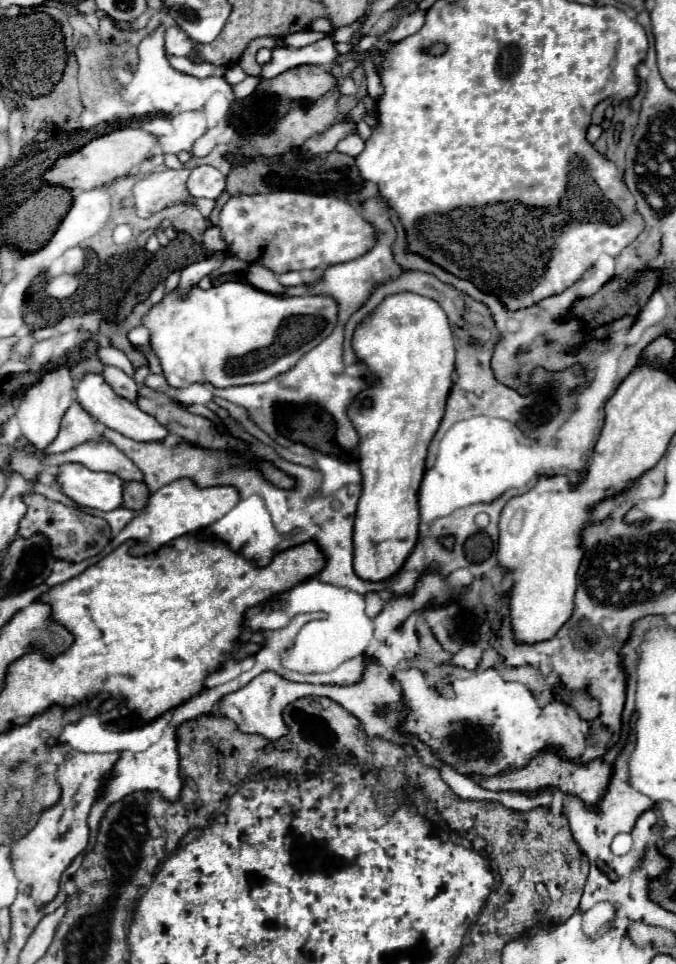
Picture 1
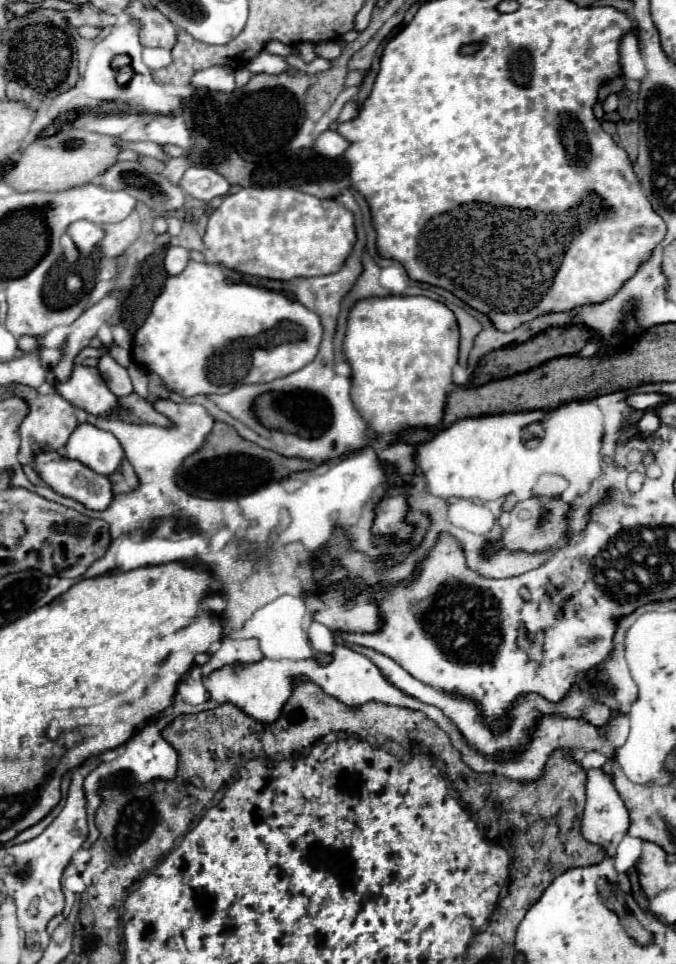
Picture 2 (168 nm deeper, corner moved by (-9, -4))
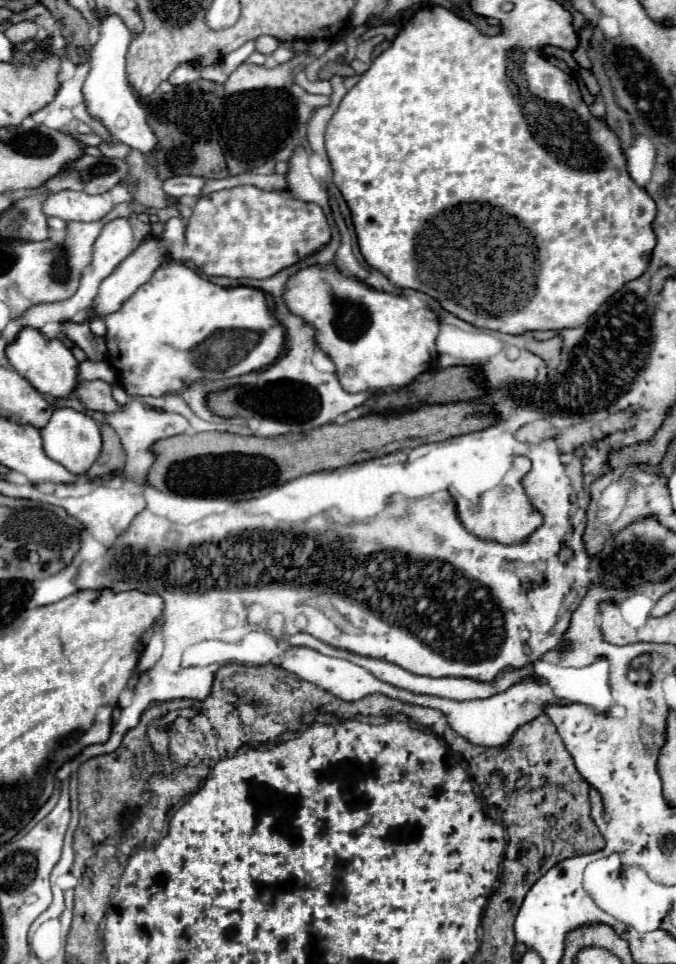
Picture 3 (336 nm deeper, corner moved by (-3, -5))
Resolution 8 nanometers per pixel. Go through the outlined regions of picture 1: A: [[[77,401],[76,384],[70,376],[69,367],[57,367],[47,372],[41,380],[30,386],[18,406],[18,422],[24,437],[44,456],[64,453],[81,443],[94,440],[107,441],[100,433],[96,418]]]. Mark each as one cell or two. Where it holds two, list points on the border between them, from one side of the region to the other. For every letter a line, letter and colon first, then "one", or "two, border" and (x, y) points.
A: two, border (74, 402), (65, 411), (56, 437), (42, 452)

